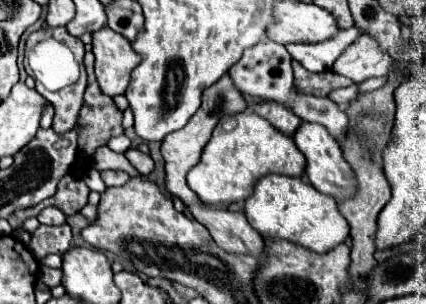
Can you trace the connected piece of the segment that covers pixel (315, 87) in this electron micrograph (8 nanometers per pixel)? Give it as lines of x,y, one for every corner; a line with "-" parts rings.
293,60
293,70
295,70
295,84
297,84
297,88
305,88
307,94
315,94
315,96
327,96
329,92
333,92
337,88
345,88
345,86
353,84
349,78
339,76
339,74
335,74
331,70
313,74
313,72
305,70
295,60

